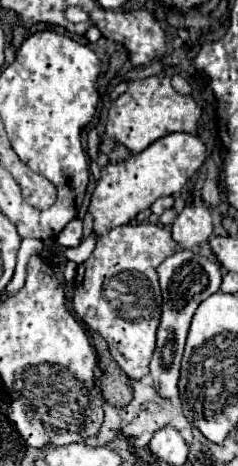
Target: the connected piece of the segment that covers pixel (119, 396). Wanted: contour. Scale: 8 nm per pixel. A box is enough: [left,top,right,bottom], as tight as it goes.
[91,332,133,408]

